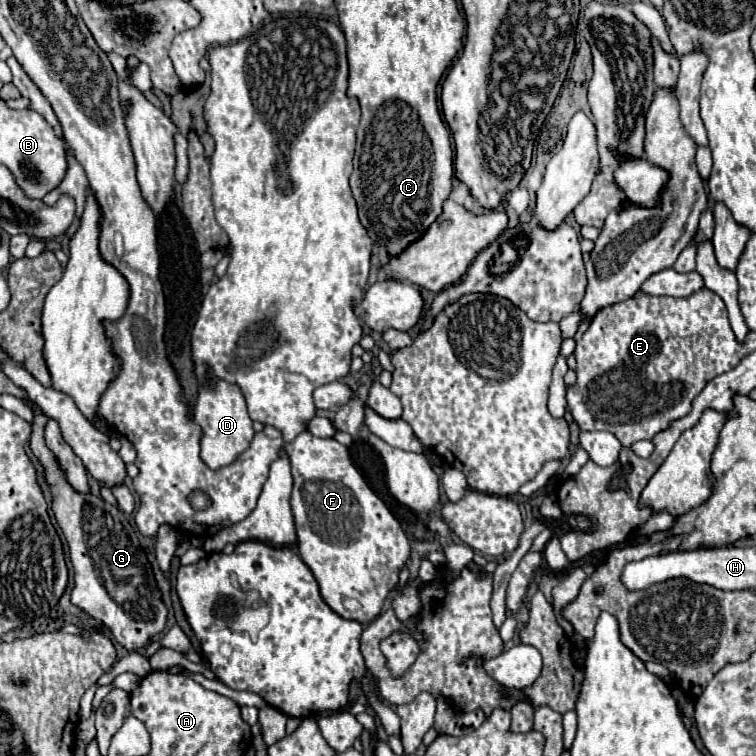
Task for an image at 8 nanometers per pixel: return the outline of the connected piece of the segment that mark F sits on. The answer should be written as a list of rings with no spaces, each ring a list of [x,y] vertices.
[[[302,431],[292,443],[286,445],[286,451],[290,455],[292,463],[292,477],[294,477],[294,491],[292,491],[292,515],[298,535],[298,555],[310,563],[310,561],[334,561],[336,571],[346,575],[346,581],[352,585],[350,599],[352,601],[332,601],[332,611],[338,613],[344,619],[358,621],[358,623],[370,623],[374,617],[380,615],[382,605],[390,591],[398,583],[398,573],[402,565],[410,557],[410,543],[404,533],[401,523],[392,515],[392,511],[384,505],[384,501],[366,485],[364,477],[358,473],[358,469],[352,465],[348,449],[340,445],[334,439],[320,439],[314,437],[308,431]]]

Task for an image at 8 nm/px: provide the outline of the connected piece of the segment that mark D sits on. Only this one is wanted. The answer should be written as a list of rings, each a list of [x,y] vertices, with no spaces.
[[[216,381],[212,387],[206,383],[200,389],[196,409],[194,409],[194,421],[202,429],[200,437],[200,459],[210,467],[210,469],[222,469],[226,465],[232,465],[250,445],[254,429],[252,429],[252,419],[248,417],[244,397],[236,385],[228,385],[224,381]]]

